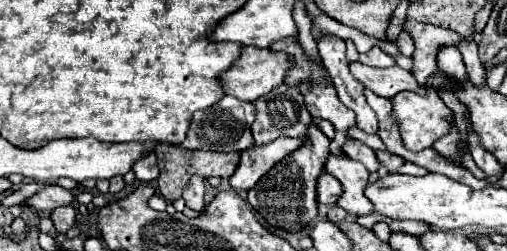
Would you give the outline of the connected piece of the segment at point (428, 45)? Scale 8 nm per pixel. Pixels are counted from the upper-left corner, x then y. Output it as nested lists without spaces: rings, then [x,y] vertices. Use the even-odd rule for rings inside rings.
[[[411,18],[403,22],[403,30],[409,32],[409,36],[415,42],[415,52],[411,54],[413,58],[411,74],[415,76],[417,84],[425,84],[427,78],[437,70],[435,54],[439,46],[445,46],[445,44],[457,46],[463,40],[461,34],[451,34],[451,30],[443,30],[431,24],[419,24],[417,20],[411,20]]]

